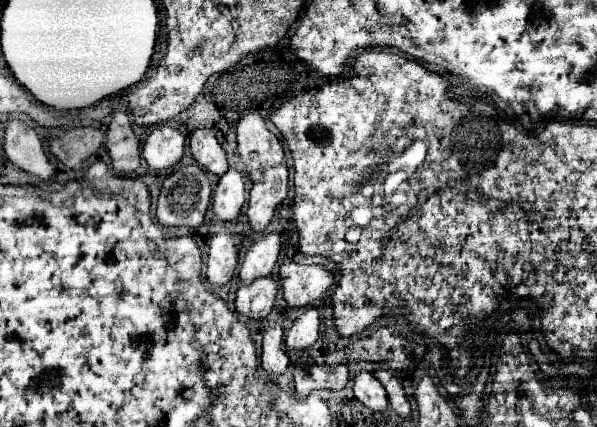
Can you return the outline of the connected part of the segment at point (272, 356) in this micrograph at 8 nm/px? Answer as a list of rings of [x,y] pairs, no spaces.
[[[267,327],[263,335],[263,353],[261,353],[261,367],[271,375],[281,375],[289,367],[289,357],[285,353],[283,343],[283,329]]]

